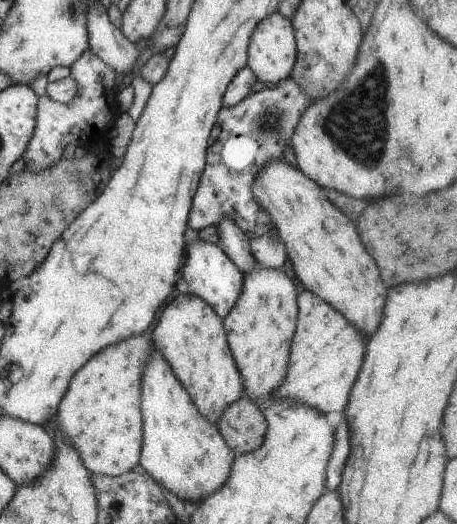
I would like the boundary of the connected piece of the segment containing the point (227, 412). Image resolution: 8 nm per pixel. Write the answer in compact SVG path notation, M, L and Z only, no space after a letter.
M242 396L226 406L219 416L216 422L218 432L235 456L261 445L266 428L261 411L258 404Z

